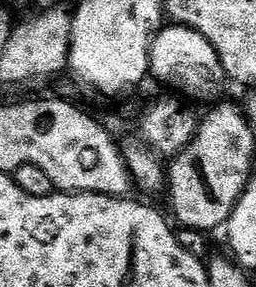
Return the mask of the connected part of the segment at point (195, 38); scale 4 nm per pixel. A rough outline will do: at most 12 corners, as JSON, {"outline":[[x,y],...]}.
{"outline":[[167,24],[150,45],[149,76],[191,102],[221,102],[216,47]]}

